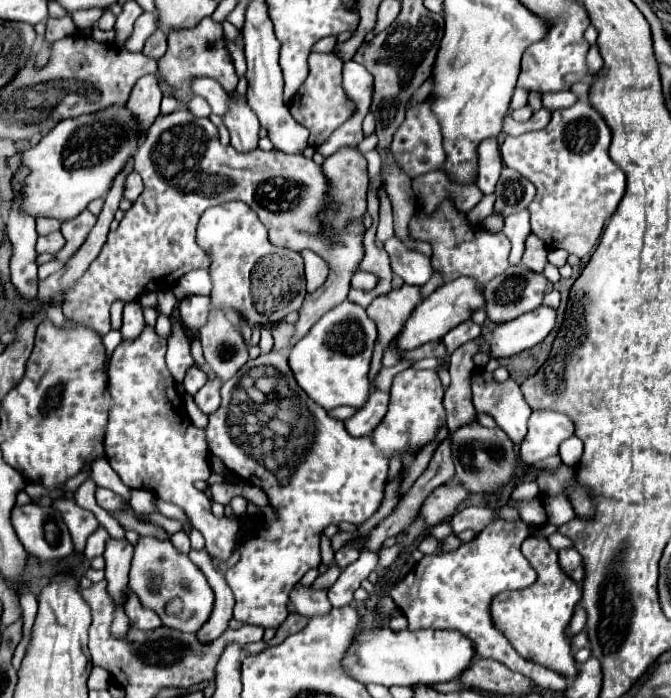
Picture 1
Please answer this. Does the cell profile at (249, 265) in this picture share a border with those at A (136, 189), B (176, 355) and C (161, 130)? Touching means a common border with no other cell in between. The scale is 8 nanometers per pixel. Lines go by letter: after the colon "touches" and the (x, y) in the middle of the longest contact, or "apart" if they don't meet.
A: apart
B: apart
C: touches (257, 217)

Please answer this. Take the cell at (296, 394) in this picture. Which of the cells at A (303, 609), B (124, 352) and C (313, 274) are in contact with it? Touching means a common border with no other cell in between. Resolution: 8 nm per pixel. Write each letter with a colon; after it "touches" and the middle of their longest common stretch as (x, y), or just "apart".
A: touches (291, 590)
B: touches (207, 444)
C: apart

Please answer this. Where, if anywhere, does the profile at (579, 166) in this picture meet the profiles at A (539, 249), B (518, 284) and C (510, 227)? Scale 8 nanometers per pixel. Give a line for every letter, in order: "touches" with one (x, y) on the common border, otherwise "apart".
A: touches (541, 239)
B: apart
C: touches (529, 220)

